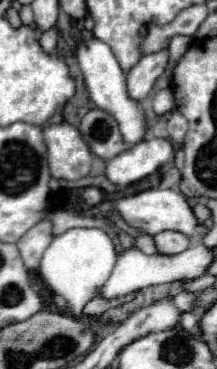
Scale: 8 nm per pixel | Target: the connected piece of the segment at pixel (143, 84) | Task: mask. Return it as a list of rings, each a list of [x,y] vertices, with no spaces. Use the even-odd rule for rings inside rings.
[[[161,49],[157,53],[149,53],[145,55],[139,65],[135,65],[135,69],[131,69],[131,73],[127,73],[127,87],[131,97],[135,97],[137,101],[145,99],[155,83],[155,79],[165,71],[169,61],[169,49]]]

